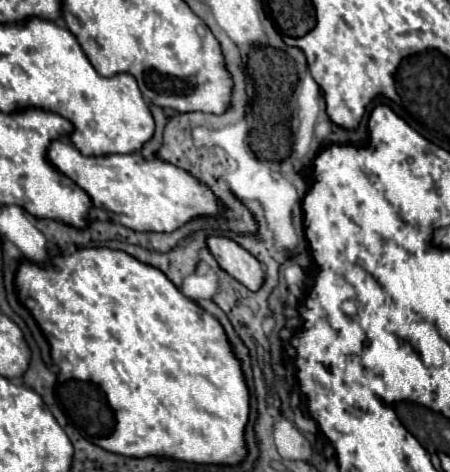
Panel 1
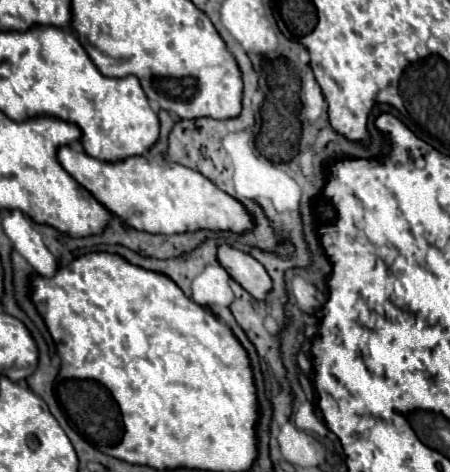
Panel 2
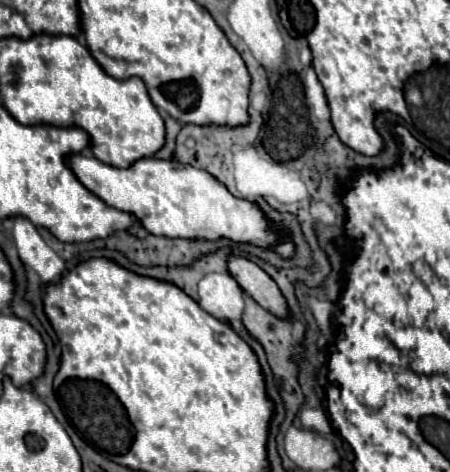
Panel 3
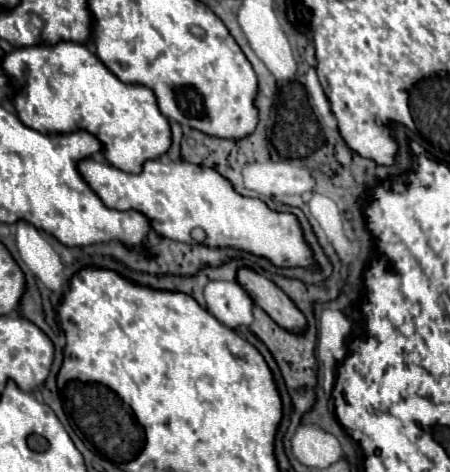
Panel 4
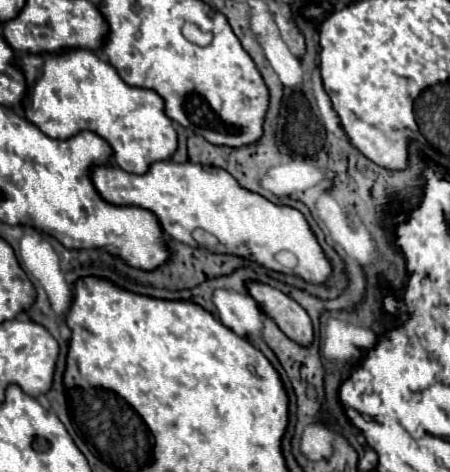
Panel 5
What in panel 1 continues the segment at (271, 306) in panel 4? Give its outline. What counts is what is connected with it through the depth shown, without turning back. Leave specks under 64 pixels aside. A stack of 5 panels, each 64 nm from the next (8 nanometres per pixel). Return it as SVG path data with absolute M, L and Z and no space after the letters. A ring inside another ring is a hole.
M208 236L206 244L222 270L226 270L232 278L236 278L250 290L260 288L264 280L262 266L246 248L226 236Z

